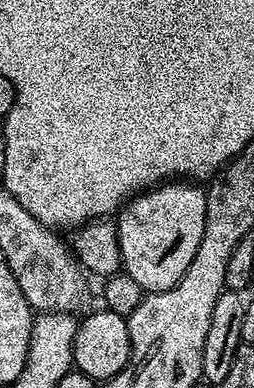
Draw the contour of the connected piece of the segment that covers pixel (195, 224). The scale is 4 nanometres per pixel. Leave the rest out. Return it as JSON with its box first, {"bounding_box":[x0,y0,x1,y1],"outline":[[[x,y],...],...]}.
{"bounding_box":[113,181,206,293],"outline":[[[191,181],[160,183],[123,204],[113,239],[120,245],[122,270],[133,277],[145,293],[164,291],[181,281],[185,269],[189,269],[189,261],[193,261],[197,249],[201,249],[206,208],[206,190]]]}

